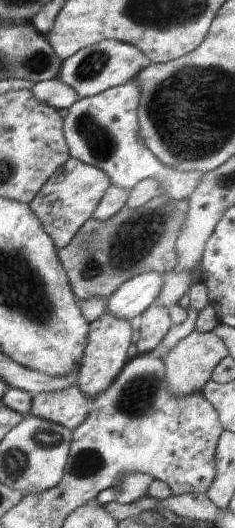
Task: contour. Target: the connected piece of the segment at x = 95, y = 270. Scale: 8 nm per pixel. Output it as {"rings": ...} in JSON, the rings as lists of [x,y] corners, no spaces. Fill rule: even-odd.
{"rings":[[[159,192],[137,209],[124,206],[108,220],[88,219],[72,240],[57,251],[75,299],[108,299],[121,284],[133,276],[172,271],[177,265],[175,242],[188,209],[188,200],[169,199]]]}

